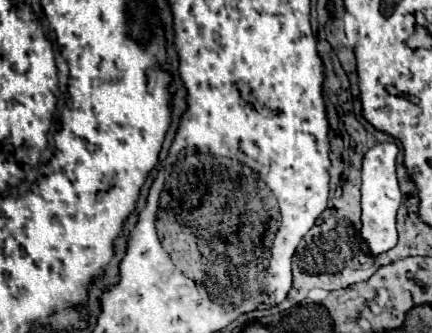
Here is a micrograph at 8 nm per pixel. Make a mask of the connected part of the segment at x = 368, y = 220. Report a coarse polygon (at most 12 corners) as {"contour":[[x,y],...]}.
{"contour":[[397,146],[363,158],[361,236],[373,256],[397,244]]}

